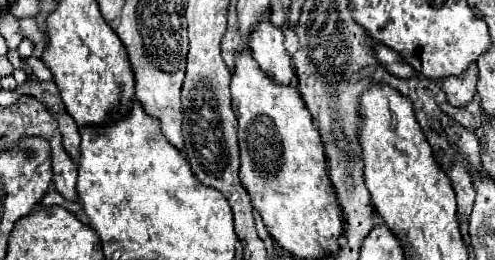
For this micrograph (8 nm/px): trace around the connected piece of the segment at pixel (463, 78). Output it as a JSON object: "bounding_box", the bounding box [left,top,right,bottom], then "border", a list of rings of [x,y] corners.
{"bounding_box":[442,63,478,107],"border":[[[472,63],[462,75],[446,77],[442,89],[444,89],[450,105],[462,107],[474,99],[476,85],[478,85],[478,67],[476,67],[476,63]]]}

